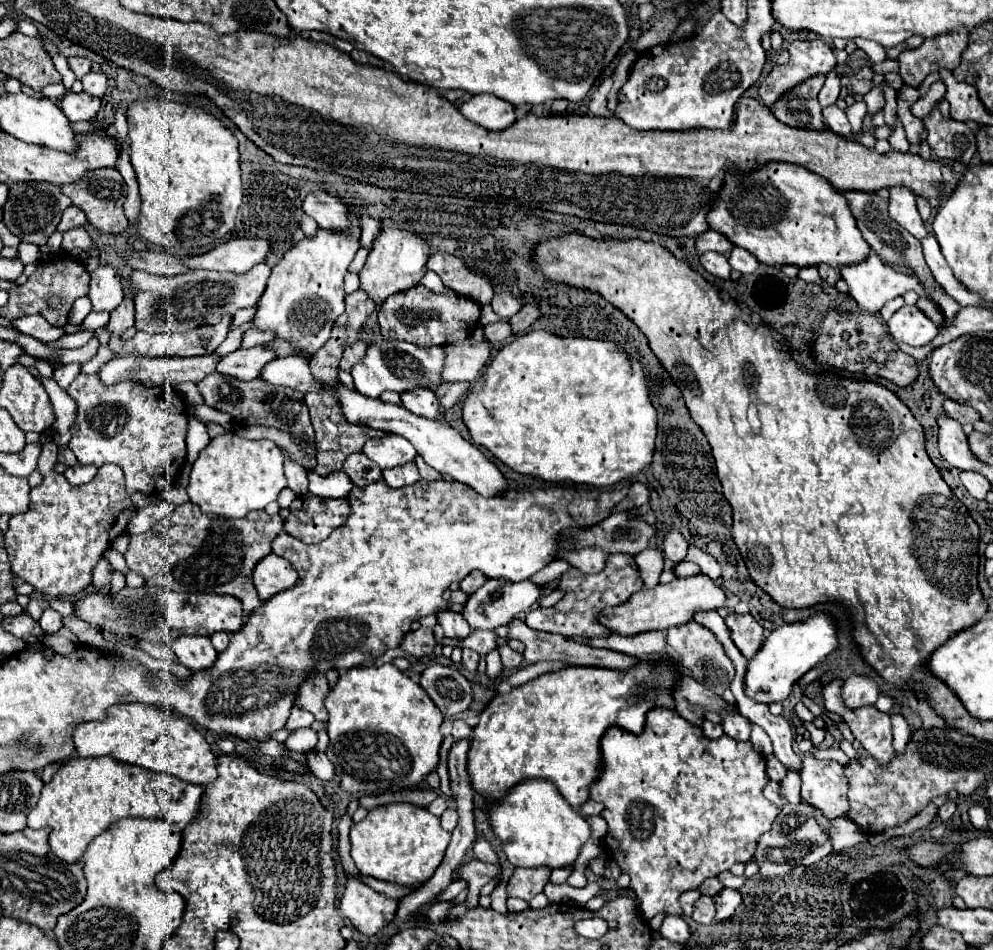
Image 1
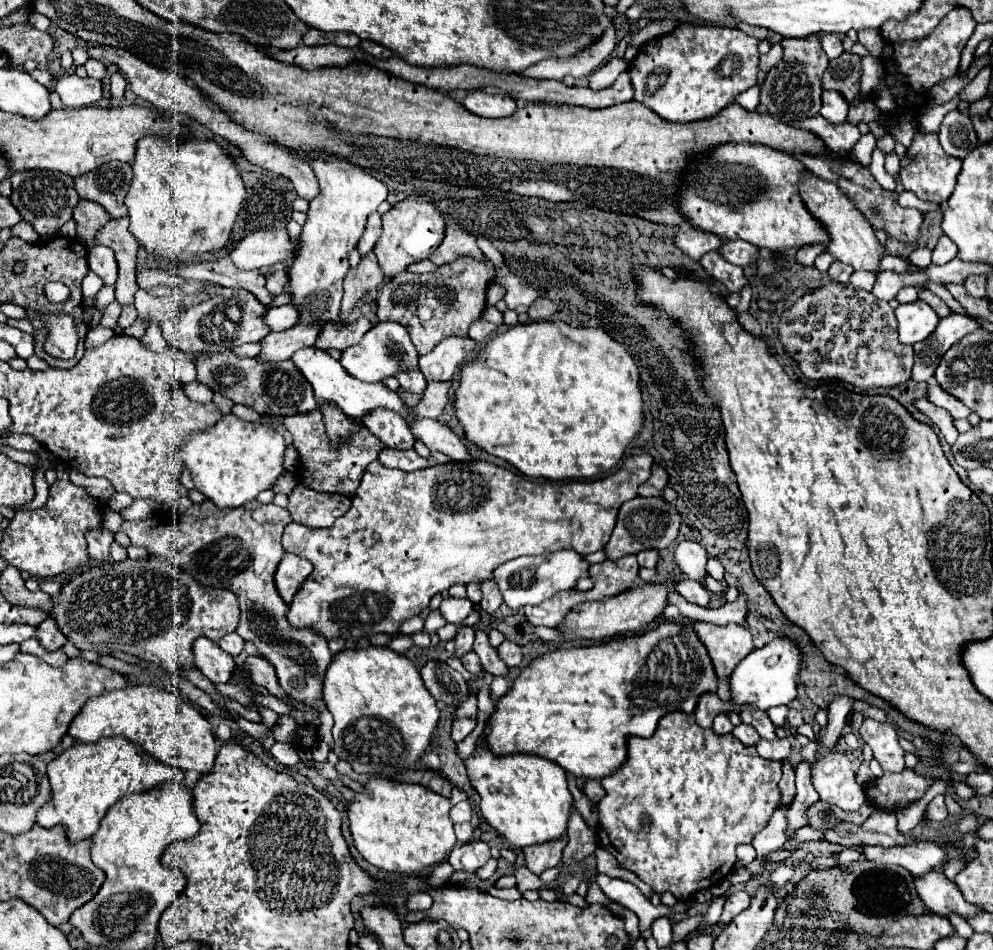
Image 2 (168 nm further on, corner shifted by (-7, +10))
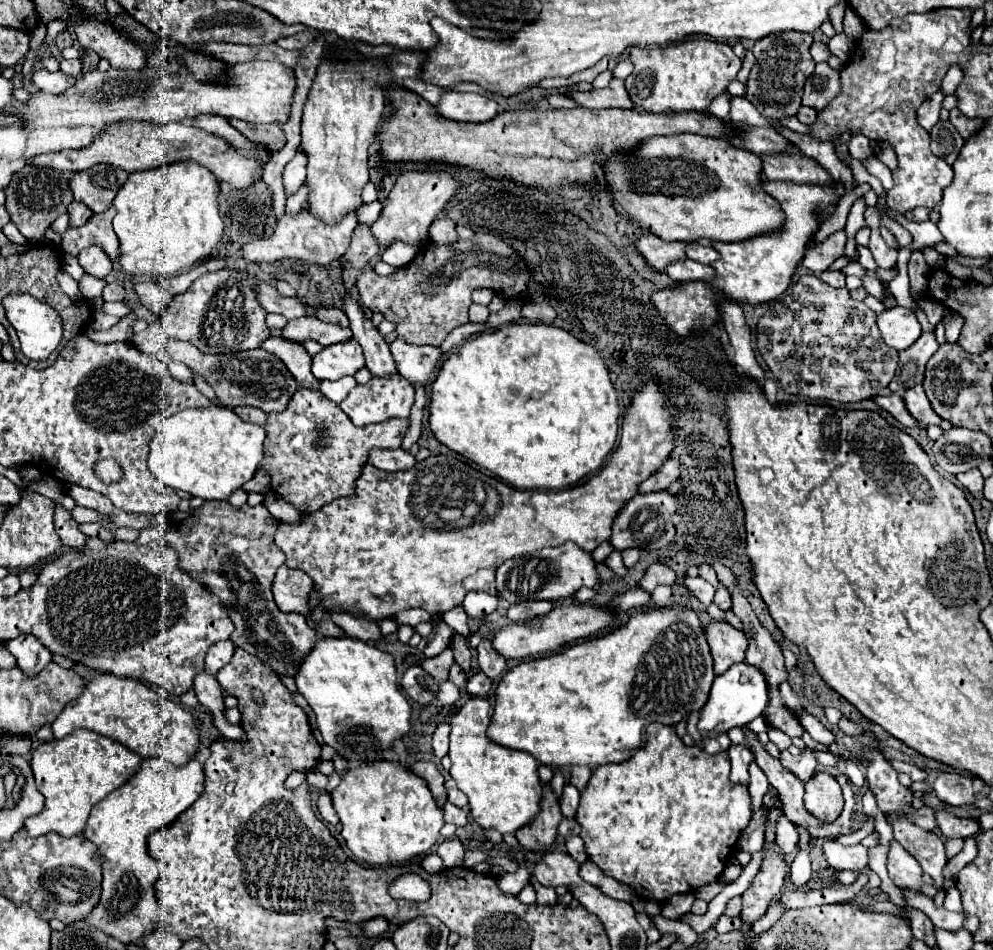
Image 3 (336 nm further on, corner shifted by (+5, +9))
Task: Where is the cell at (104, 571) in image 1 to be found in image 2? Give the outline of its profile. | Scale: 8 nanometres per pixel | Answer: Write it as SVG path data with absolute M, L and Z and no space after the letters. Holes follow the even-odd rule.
M89 529L85 533L85 539L87 539L87 551L89 551L89 557L95 559L97 563L107 563L111 561L111 555L109 555L109 545L113 543L113 531L109 529Z

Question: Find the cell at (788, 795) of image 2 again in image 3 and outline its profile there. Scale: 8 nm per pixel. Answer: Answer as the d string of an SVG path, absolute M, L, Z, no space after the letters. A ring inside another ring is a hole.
M761 806L761 808L753 814L749 826L741 832L741 838L739 838L739 844L737 844L739 850L745 850L745 852L749 852L749 854L755 854L755 852L759 852L759 850L763 848L767 812L769 812L769 808Z

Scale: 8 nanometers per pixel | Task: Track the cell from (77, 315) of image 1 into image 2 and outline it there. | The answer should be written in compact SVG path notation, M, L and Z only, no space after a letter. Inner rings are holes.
M89 271L83 279L83 295L85 297L95 297L101 287L103 287L103 281L93 271Z

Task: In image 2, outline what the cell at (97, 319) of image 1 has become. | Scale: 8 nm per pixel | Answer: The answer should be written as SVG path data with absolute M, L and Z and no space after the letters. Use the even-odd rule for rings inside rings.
M103 285L101 291L97 293L97 309L107 307L113 299L115 299L115 295L113 295L113 285Z

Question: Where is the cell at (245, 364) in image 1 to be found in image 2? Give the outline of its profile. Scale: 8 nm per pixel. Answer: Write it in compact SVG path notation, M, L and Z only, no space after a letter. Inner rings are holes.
M297 323L291 329L285 329L279 333L269 333L267 339L259 341L263 351L257 359L271 359L271 361L291 359L291 355L295 351L299 351L303 347L315 347L319 331L321 331L321 325Z

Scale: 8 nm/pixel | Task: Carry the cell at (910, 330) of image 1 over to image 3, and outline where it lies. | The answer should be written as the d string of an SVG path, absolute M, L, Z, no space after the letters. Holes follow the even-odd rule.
M887 308L877 316L877 324L885 344L895 350L909 348L921 336L921 324L909 308Z

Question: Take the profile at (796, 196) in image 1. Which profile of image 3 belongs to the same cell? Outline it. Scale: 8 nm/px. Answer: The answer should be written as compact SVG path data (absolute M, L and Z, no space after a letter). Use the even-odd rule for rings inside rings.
M697 134L649 138L639 146L639 152L609 160L605 164L605 178L607 184L611 184L615 208L641 228L669 242L695 242L699 238L717 242L743 242L785 228L785 214L779 208L781 204L763 190L761 158L745 148L735 148L723 138L703 138Z

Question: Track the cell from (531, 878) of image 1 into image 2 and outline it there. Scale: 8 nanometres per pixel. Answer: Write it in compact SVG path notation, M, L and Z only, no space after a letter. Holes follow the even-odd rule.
M563 835L561 839L555 839L551 843L539 843L535 847L525 847L523 853L525 853L527 867L535 875L543 873L549 867L557 867L561 863L561 853L565 845L567 845L567 837Z

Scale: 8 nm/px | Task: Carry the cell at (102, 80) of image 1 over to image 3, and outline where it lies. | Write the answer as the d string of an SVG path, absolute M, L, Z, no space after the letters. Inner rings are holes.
M77 58L77 60L61 60L61 72L69 74L69 76L79 76L83 70L83 62Z

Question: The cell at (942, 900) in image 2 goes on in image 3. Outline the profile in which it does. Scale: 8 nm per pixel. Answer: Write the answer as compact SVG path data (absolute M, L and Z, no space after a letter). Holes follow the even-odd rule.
M891 842L889 848L889 858L887 858L887 870L889 870L889 878L905 890L913 890L925 896L935 896L937 888L931 880L923 878L923 870L919 868L919 862L905 850L901 848L901 844Z

